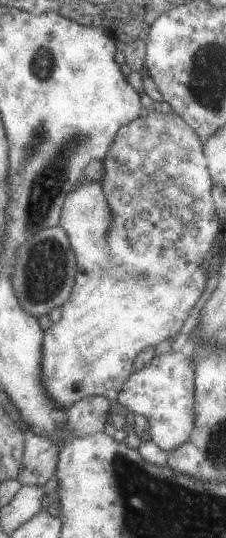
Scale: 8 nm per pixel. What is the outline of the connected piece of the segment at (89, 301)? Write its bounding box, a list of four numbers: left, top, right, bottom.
[41,178,209,407]

